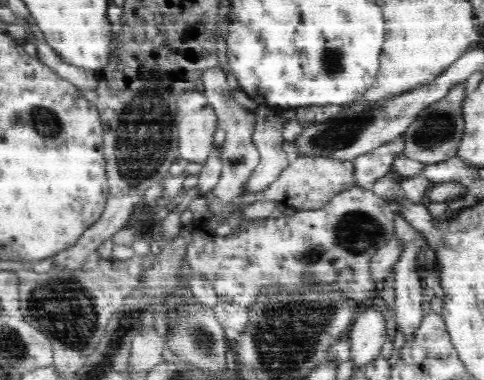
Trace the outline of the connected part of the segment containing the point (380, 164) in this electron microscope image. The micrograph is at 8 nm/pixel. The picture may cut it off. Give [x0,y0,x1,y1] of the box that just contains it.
[354,136,405,187]

